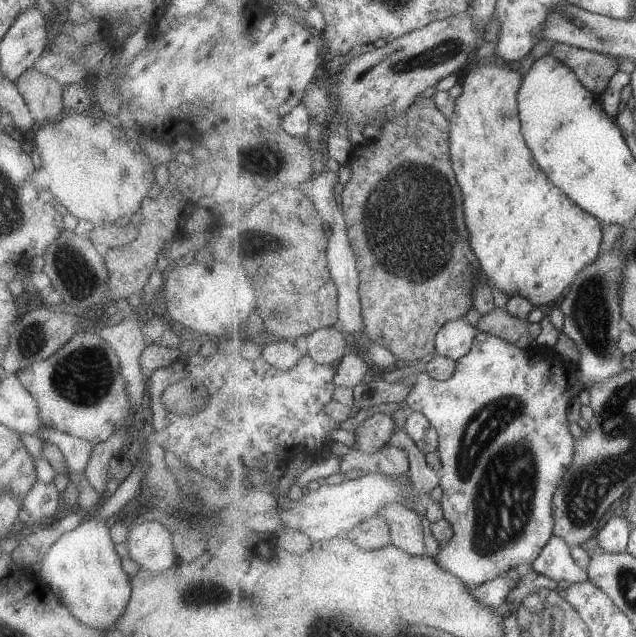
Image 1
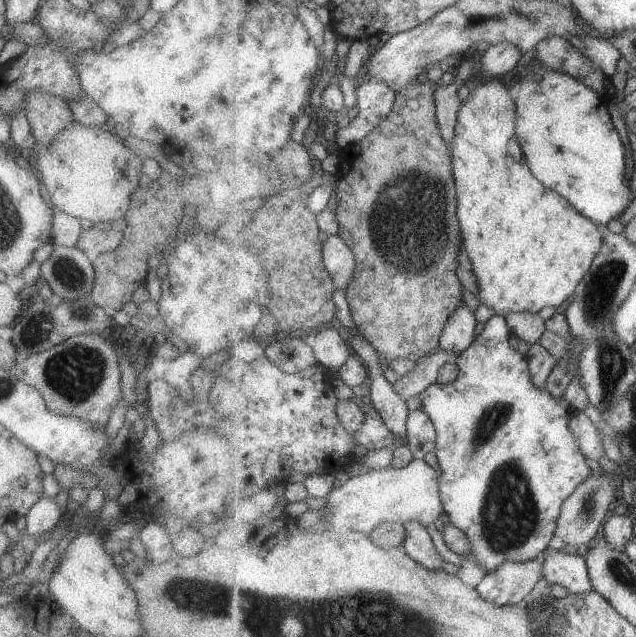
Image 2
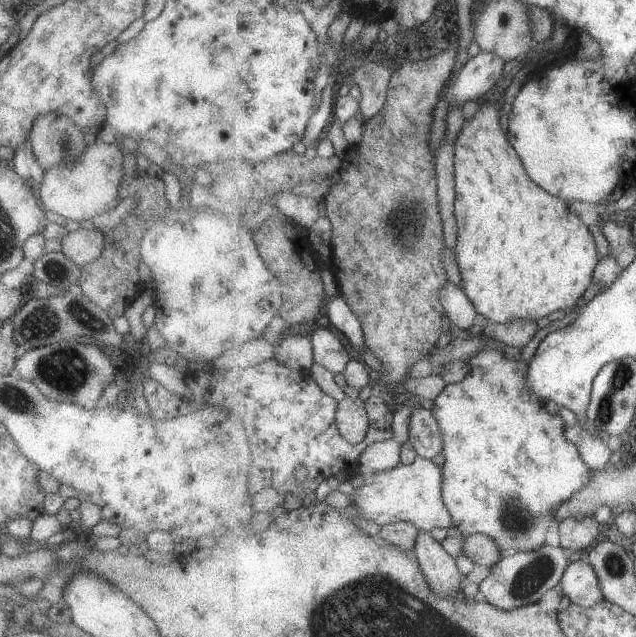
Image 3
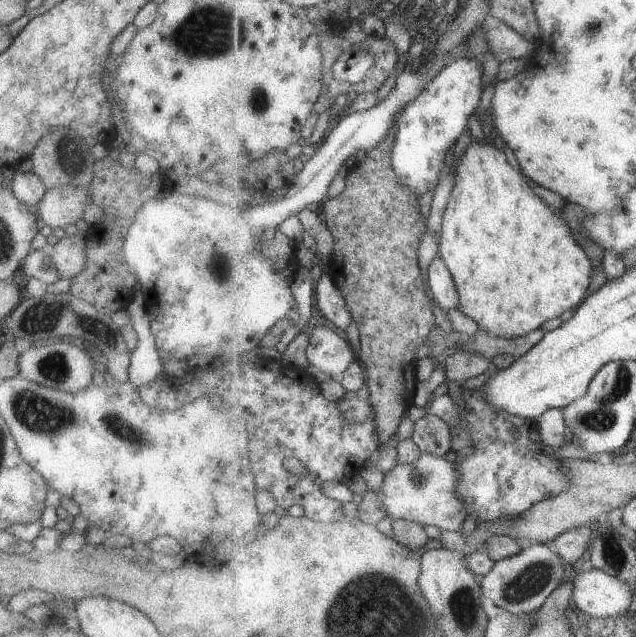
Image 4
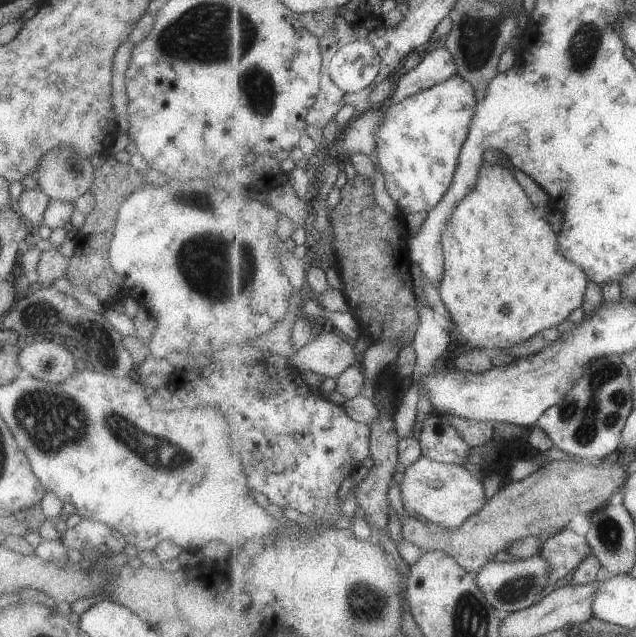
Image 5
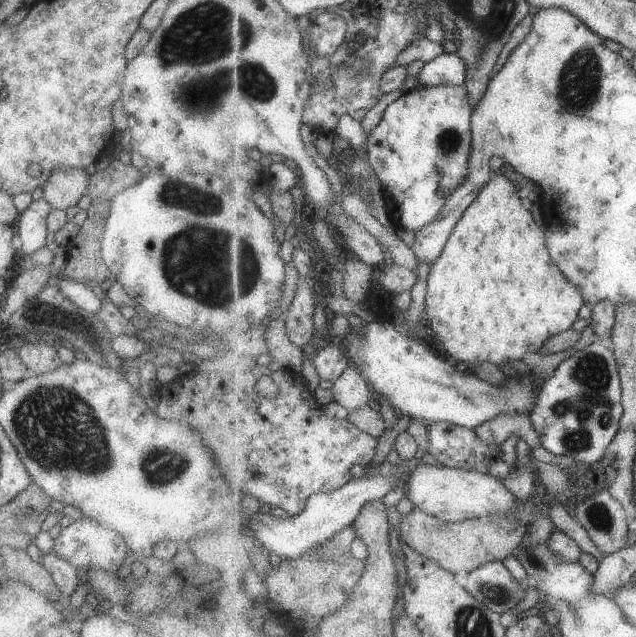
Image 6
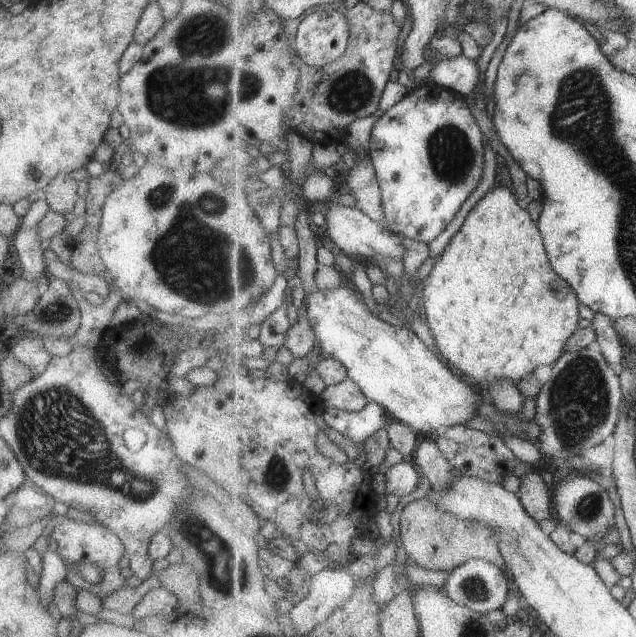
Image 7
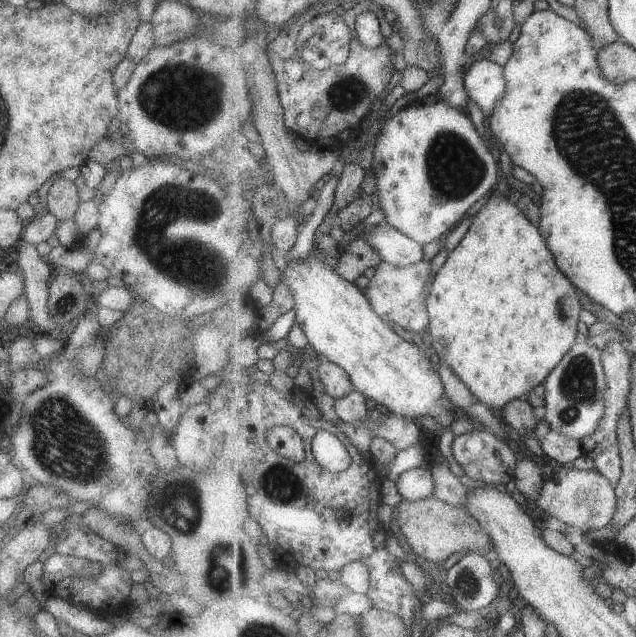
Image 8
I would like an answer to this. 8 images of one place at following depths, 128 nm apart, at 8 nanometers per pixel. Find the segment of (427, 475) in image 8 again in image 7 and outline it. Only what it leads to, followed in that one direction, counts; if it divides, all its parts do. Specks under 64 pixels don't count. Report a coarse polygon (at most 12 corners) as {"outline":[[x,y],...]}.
{"outline":[[403,458],[384,476],[384,496],[400,499],[419,488],[422,474]]}

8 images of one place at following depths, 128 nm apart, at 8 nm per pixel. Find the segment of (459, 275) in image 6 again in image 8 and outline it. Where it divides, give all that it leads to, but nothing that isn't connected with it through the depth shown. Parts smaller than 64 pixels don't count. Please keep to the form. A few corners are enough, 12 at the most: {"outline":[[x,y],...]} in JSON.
{"outline":[[491,198],[435,274],[437,359],[487,408],[580,341],[540,228]]}

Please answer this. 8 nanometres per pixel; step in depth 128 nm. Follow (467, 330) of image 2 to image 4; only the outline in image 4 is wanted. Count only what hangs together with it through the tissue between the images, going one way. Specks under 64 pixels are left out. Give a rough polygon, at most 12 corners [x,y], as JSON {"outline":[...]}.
{"outline":[[439,255],[427,267],[430,293],[439,307],[459,310],[453,274]]}

